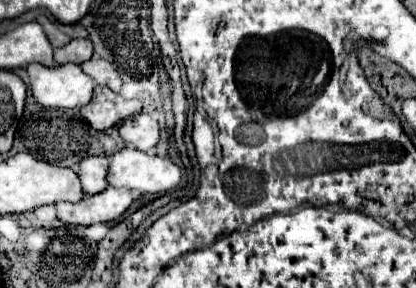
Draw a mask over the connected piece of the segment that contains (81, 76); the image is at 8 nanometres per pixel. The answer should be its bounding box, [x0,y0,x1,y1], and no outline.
[27,63,95,107]

